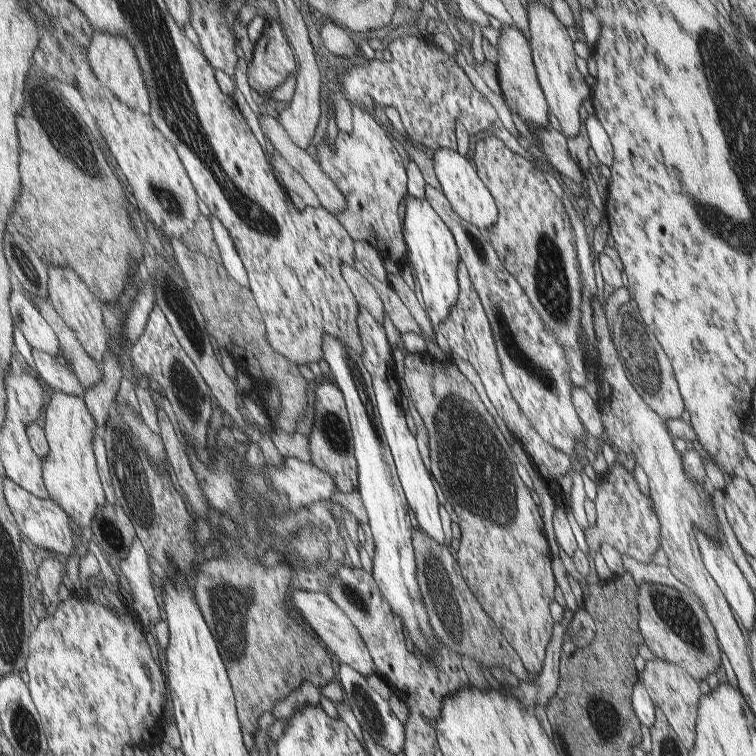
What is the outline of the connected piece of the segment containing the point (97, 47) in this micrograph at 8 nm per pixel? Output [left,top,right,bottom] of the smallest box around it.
[88,30,152,116]

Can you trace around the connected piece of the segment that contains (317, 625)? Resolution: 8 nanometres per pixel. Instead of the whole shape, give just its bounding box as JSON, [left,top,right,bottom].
[289,589,375,677]

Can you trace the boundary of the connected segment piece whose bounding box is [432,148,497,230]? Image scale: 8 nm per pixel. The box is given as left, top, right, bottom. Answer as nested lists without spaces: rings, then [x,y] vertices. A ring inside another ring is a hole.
[[[438,148],[433,153],[432,167],[435,173],[435,178],[439,182],[440,191],[450,201],[450,206],[454,211],[467,222],[475,225],[475,228],[487,230],[493,226],[497,220],[497,210],[491,194],[479,177],[476,170],[471,167],[467,158],[461,156],[455,150],[448,148]]]

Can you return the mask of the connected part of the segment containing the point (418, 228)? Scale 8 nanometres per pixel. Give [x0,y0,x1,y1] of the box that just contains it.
[404,196,457,329]

